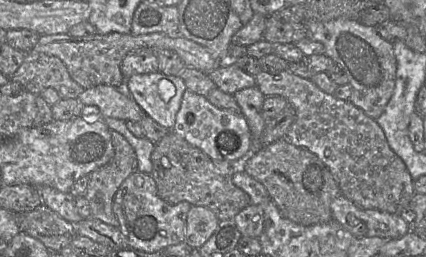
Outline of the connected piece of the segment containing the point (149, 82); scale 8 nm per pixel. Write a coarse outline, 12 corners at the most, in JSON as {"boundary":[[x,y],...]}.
{"boundary":[[154,72],[126,82],[144,113],[172,130],[187,89]]}

